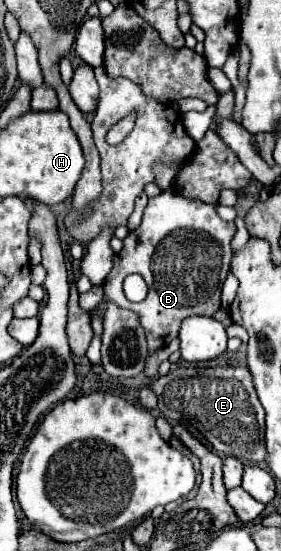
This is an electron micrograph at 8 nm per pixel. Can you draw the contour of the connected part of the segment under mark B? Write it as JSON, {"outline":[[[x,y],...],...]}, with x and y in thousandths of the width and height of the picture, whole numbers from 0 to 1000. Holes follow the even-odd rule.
{"outline":[[[569,348],[562,356],[541,356],[527,363],[498,410],[434,436],[441,450],[427,454],[427,461],[406,465],[406,486],[370,512],[370,548],[356,552],[349,563],[370,563],[377,548],[406,548],[427,559],[456,559],[484,566],[505,595],[520,599],[527,635],[548,639],[562,632],[598,628],[591,621],[612,621],[633,610],[641,588],[662,574],[676,570],[754,574],[783,559],[783,530],[790,530],[790,515],[804,508],[804,497],[819,490],[819,472],[826,472],[819,436],[833,421],[840,421],[833,403],[797,403],[776,392],[762,370],[726,370],[705,359],[662,359],[619,348]],[[470,494],[491,494],[527,515],[527,537],[491,552],[463,548],[434,530],[434,512]]]}

